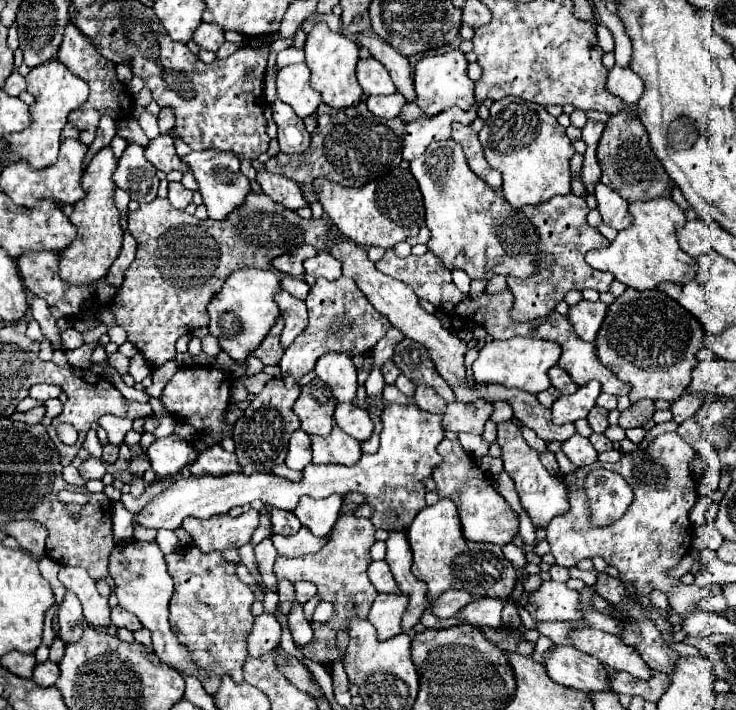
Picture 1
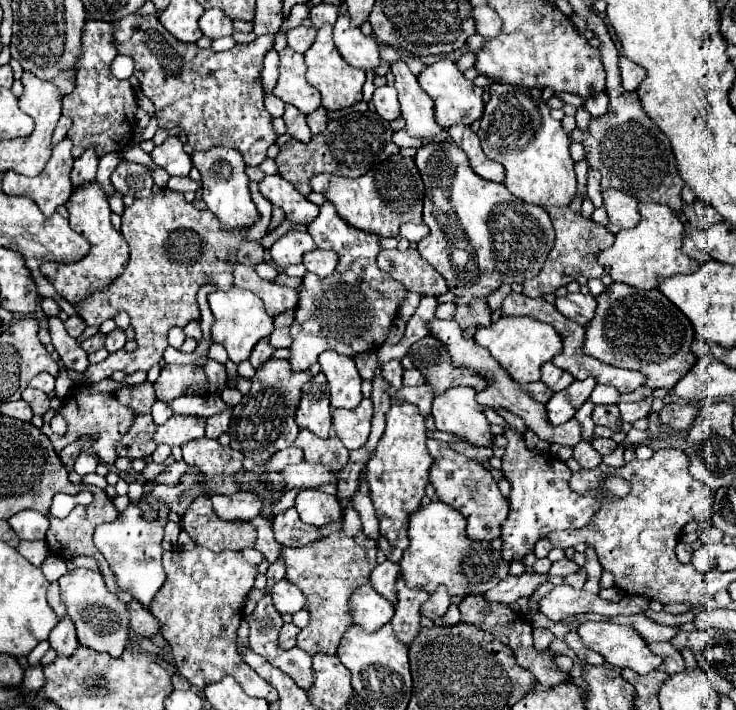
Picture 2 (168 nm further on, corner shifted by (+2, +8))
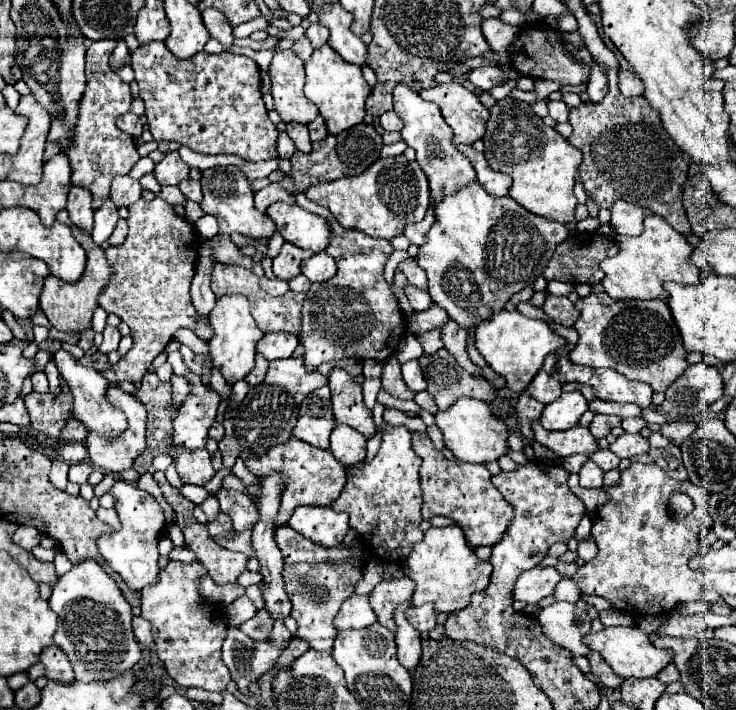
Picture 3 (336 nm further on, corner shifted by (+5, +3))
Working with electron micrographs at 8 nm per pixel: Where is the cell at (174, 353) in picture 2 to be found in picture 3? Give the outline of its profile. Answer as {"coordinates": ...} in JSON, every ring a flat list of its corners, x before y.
{"coordinates":[[180,351,168,353,168,363,172,365,174,373,186,377,190,383,190,397,186,397,178,409,178,415,174,417,174,443,188,449,204,449,208,429,212,427,216,409,220,405,218,393,202,385,200,377,186,367]]}

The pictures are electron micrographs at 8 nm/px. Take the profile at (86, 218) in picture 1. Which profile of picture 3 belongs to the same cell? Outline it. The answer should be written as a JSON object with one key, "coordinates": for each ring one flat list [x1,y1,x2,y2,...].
{"coordinates":[[72,227,76,241,82,243,88,263,86,263,86,271,80,277,80,281,76,283,66,283,58,277,48,277,44,281,44,289,42,289,42,297,40,297,40,309,44,311,44,315,48,317,50,325,62,333,74,333,74,335,82,335,86,329,92,327,92,313,98,307,98,295,104,289,104,283,108,283,110,275,112,275,112,267,108,267,108,261,104,257,104,249,100,249,92,237,88,233,84,233,78,227]]}

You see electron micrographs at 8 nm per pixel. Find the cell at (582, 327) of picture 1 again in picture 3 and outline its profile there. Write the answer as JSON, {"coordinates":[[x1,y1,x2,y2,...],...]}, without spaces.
{"coordinates":[[546,295,546,301,542,305,542,311,558,325,572,327,574,321,578,319,578,311,574,303,568,297,556,297,556,295]]}

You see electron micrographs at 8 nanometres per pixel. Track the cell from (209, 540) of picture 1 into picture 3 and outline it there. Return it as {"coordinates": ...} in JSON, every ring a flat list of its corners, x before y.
{"coordinates":[[156,471,156,473,154,473,154,479,158,481,158,485,160,485,162,493,164,493,164,499,166,499,166,501,172,505,172,509,174,509,174,515,176,515,176,517,174,517,174,523,176,523,176,525,180,525,180,529,182,529,182,533,184,533,184,539,186,539,186,547,188,547,190,551,194,551,196,559,198,559,198,561,200,561,200,563,206,567,206,571,208,571,208,575,214,579,214,583,216,583,216,585,224,585,224,583,236,583,238,575,246,571,248,557,246,557,246,555,242,555,242,553,228,551,228,549,220,547,220,545,218,545,214,539,210,539,206,525,198,523,198,521,192,517,192,511,188,509,186,499,180,495,180,491,178,491,178,489,174,489,174,487,172,487,172,485,166,481,164,473]]}

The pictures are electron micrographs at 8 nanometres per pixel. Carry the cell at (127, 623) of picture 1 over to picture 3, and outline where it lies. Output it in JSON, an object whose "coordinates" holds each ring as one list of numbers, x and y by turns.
{"coordinates":[[134,617,132,619,132,627,134,627,134,635,138,639,138,643,142,643,144,647,150,647,154,643,154,637,152,637,152,629,150,629,150,623,142,617]]}

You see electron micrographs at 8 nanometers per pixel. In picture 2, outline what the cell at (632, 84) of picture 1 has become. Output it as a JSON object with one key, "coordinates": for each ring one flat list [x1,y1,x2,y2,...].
{"coordinates":[[619,56,619,70,621,70,621,84,629,92,637,90,637,86,645,78,645,70,641,66,637,66,635,62,631,62,629,58,625,58,625,56]]}

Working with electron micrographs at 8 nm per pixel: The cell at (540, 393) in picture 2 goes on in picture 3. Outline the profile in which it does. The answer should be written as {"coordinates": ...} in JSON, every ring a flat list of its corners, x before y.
{"coordinates":[[520,395,518,397,518,405,516,405,516,419,518,419,518,429,524,435,526,441,532,441,532,423,540,419,540,413,544,409,544,403,528,397,528,395]]}

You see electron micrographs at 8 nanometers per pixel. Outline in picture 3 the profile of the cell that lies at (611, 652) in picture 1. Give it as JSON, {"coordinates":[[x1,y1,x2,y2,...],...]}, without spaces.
{"coordinates":[[645,615,639,618,637,625,638,627,606,627,600,633,586,635,584,643,592,651,598,651,606,659,606,663,614,669,614,673,624,679,626,677,656,677,674,659,674,653,666,649,656,649,648,639,648,635,661,625,660,616]]}

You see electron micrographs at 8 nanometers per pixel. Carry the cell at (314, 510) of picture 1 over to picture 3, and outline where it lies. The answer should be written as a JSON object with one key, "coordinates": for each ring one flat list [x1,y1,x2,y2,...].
{"coordinates":[[296,507,294,515,290,517,288,525,304,535,306,539,310,539,312,543,318,543,320,547,334,547,334,545,340,545,342,539,346,537,348,533,348,515,346,513,336,513,332,511,330,507]]}

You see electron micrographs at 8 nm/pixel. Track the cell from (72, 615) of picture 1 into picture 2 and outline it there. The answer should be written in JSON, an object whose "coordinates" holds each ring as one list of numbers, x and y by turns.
{"coordinates":[[69,616,61,618,59,624,53,628,53,632,49,634,49,644,53,650,57,650,57,654,65,654,65,656,73,654,73,650,79,646,77,630]]}

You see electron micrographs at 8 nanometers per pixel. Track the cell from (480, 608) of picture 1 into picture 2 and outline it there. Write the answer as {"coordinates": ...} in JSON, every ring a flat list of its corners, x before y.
{"coordinates":[[521,574,521,576,507,576,505,580,501,580,493,590,485,592,483,598,487,602,499,602,499,604,513,604,517,598,527,598,533,594,533,590,545,582,547,576,545,574]]}

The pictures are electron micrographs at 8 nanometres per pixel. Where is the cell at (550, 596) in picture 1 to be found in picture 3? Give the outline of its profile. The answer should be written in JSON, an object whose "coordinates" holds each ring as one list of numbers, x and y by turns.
{"coordinates":[[556,601,540,611,538,621,554,643,566,647,574,655,582,657,590,655,590,649,582,643,582,637,590,633,592,619,588,617,586,611,578,609,574,603]]}

